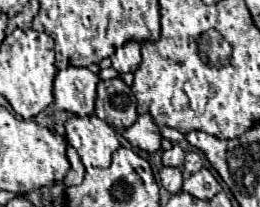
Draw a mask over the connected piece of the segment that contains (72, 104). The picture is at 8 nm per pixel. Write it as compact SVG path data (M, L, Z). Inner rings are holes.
M68 66L60 70L54 80L54 106L76 116L92 114L98 82L100 78L88 68Z

